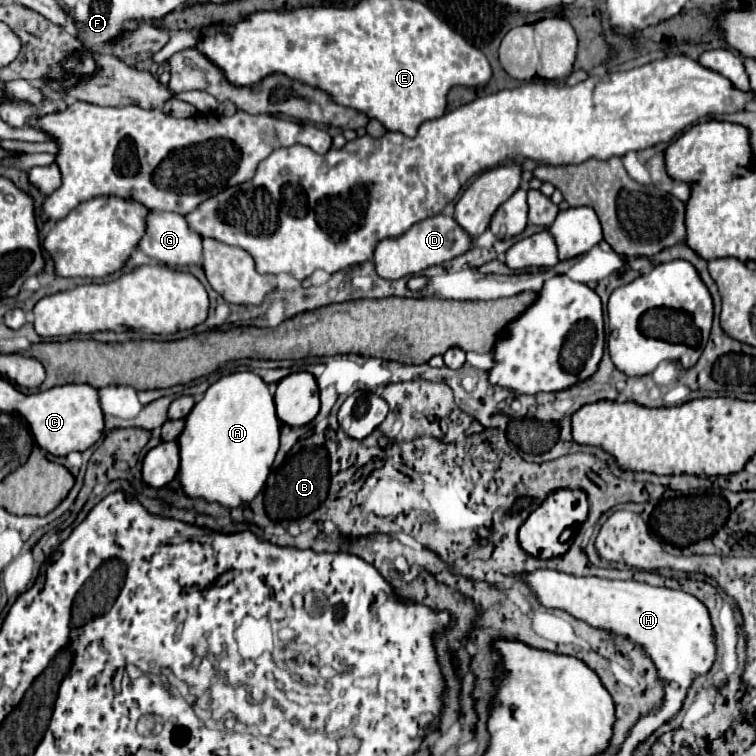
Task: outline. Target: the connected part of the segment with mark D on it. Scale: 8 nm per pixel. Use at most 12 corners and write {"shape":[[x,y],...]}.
{"shape":[[452,216],[416,222],[374,250],[376,274],[400,280],[472,246]]}

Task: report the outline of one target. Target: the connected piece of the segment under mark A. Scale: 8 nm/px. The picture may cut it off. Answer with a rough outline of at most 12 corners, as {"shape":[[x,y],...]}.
{"shape":[[216,380],[184,420],[178,480],[238,508],[280,446],[268,384]]}

